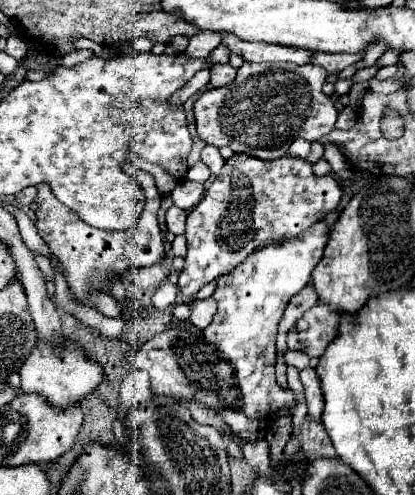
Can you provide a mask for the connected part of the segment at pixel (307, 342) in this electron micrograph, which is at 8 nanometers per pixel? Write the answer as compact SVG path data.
M320 303L310 311L306 311L296 323L302 341L300 349L306 351L310 357L322 355L326 347L338 337L340 319L342 317L338 317L334 311L330 311Z

